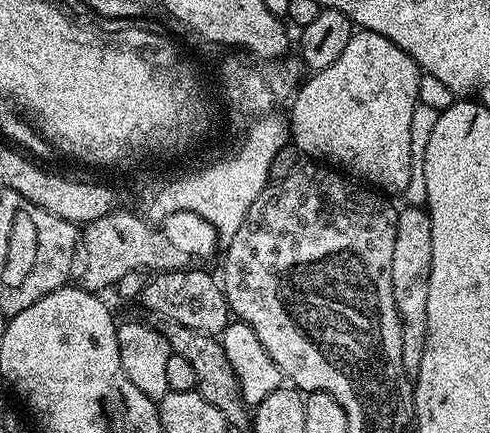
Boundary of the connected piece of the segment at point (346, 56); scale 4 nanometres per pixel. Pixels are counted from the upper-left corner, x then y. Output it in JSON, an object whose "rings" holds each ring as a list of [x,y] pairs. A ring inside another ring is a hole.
{"rings":[[[358,29],[351,40],[347,40],[347,48],[343,48],[335,64],[301,82],[291,102],[293,115],[287,118],[292,145],[294,142],[303,153],[310,154],[313,157],[310,159],[320,160],[386,195],[404,195],[411,180],[411,112],[419,105],[417,93],[421,75],[415,60],[411,60],[403,48],[391,44],[387,36]]]}

